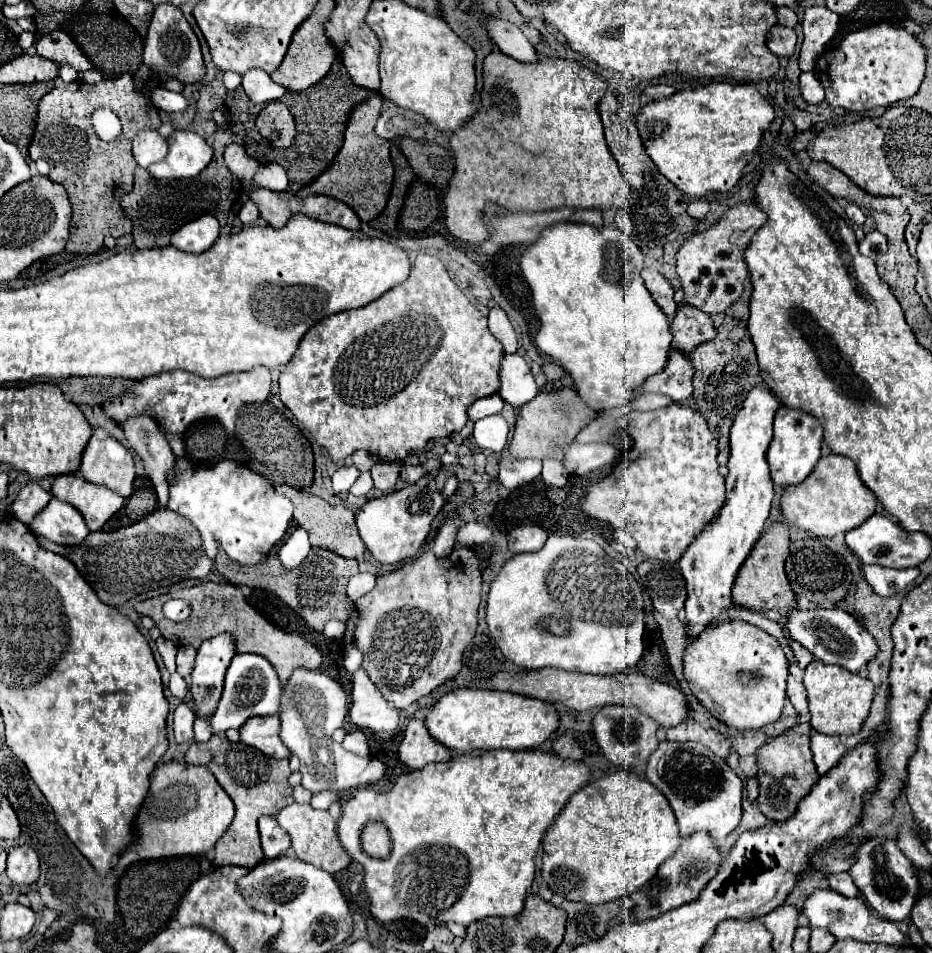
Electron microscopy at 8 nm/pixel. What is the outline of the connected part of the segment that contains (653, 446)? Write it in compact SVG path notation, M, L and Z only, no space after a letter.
M676 403L664 409L632 411L627 420L625 431L634 439L634 449L617 463L614 471L606 479L590 487L586 499L580 503L580 509L590 517L608 521L614 527L630 531L638 543L638 549L648 559L676 563L682 551L718 513L720 505L726 499L724 477L720 477L716 463L718 439L712 435L712 431L706 425L706 419L696 409Z

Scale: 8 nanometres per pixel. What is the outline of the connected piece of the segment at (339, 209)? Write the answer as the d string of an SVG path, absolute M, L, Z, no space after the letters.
M312 195L306 197L302 201L300 213L324 221L324 223L332 223L332 225L340 225L344 229L352 229L358 231L360 229L360 219L358 215L342 201L332 199L332 197L324 197L324 195Z

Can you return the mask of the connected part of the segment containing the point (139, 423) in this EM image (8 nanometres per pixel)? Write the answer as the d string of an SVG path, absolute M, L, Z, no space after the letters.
M140 413L136 417L128 417L120 425L120 429L126 437L126 445L134 449L136 455L142 457L146 473L150 475L156 487L158 503L160 507L164 507L168 501L166 473L174 467L174 453L160 425L152 417L146 417L146 413Z

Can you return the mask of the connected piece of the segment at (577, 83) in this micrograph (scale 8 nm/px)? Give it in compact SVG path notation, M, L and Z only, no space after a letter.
M492 51L482 67L482 105L474 117L452 133L450 145L456 157L456 171L444 195L448 231L470 245L484 241L484 203L496 203L510 211L546 211L558 207L620 209L628 201L630 187L624 183L618 161L608 151L598 103L606 93L606 81L574 59L548 57L534 63L520 63L502 51Z

